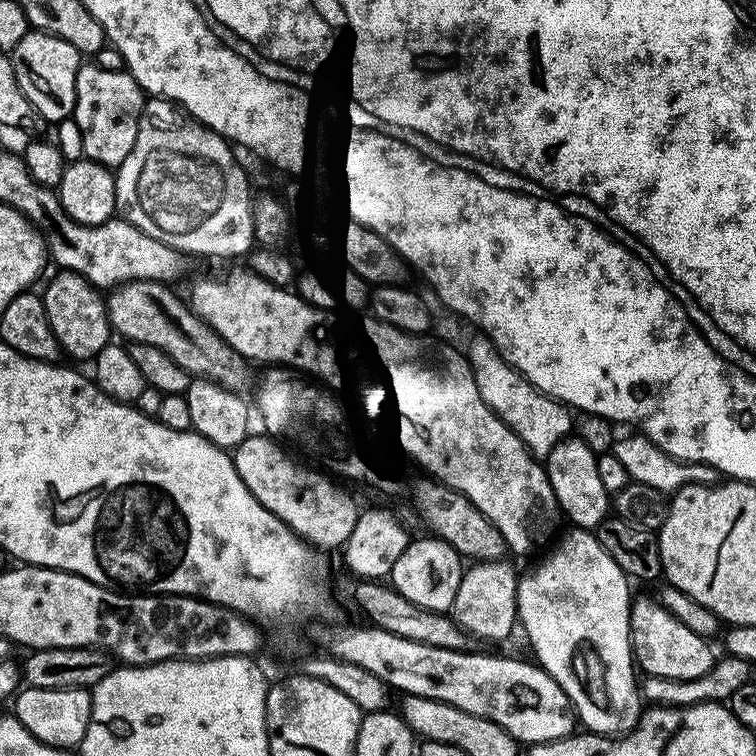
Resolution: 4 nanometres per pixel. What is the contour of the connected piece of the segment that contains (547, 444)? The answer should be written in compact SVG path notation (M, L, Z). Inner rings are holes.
M480 334L477 337L466 348L466 355L472 365L474 382L478 382L478 394L482 394L486 406L490 406L493 414L528 447L533 456L546 458L550 450L573 431L573 413L559 400L539 392L523 374L510 367L487 336Z

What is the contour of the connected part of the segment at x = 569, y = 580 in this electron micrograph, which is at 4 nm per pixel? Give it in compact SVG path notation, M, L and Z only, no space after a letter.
M577 527L571 531L555 541L556 549L529 576L519 577L515 611L536 651L535 659L544 671L555 678L558 686L562 686L579 723L581 720L583 727L597 736L620 738L636 730L642 715L642 692L638 687L638 668L632 651L630 618L633 597L628 596L630 580L618 562L606 554L595 531Z

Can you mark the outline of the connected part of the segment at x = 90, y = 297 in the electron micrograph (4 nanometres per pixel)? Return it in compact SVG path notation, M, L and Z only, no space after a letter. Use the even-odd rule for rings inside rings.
M60 270L56 273L58 274L49 282L48 289L42 292L48 324L56 336L56 343L65 353L69 352L76 360L91 361L110 343L105 297L85 276L80 276L77 272Z

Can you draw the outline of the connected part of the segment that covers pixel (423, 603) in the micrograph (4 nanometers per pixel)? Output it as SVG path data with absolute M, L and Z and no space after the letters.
M439 538L432 540L413 539L402 550L402 558L394 562L394 570L390 577L391 587L402 594L418 608L427 612L444 614L449 611L454 602L454 594L458 594L458 586L462 575L462 557L453 550L446 541Z

